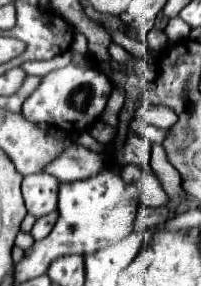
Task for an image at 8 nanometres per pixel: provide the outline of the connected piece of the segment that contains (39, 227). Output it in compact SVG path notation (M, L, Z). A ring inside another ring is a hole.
M53 210L49 216L37 218L37 222L35 222L33 230L31 230L31 236L33 236L35 240L41 240L41 238L45 238L45 236L51 232L51 228L55 226L55 222L57 222L57 210Z

